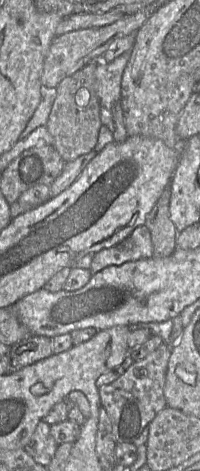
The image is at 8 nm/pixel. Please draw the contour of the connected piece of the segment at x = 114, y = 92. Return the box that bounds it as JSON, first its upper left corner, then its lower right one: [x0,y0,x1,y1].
[95,51,131,130]

